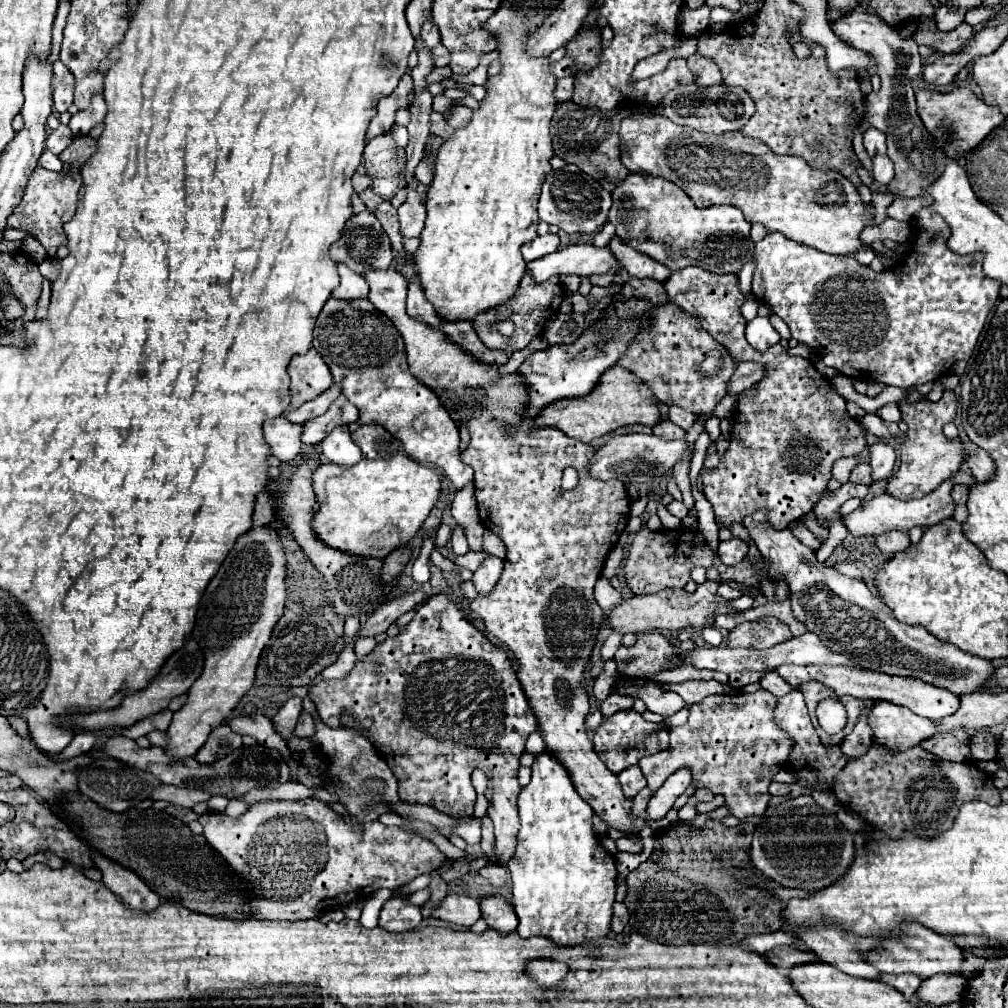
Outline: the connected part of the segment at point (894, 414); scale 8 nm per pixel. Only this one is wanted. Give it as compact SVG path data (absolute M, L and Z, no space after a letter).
M886 404L886 406L882 406L882 408L876 412L876 416L880 416L884 422L896 422L896 424L902 420L900 410L898 410L896 404Z

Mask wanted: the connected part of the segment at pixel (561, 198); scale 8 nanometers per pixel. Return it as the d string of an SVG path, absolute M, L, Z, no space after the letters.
M566 164L564 168L552 170L546 176L538 202L538 214L542 222L556 224L560 230L568 234L584 234L596 232L600 226L604 226L604 222L608 220L610 206L612 206L610 194L592 176L588 176L574 164Z

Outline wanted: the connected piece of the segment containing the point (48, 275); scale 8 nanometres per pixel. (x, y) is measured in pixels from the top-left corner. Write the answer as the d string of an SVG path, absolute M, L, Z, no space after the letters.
M46 258L46 260L40 264L40 274L42 274L46 280L54 282L54 280L58 278L58 274L60 274L60 260L58 260L58 258Z

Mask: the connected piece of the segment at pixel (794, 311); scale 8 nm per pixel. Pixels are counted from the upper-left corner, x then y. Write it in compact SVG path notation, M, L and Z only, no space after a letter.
M920 208L914 214L914 228L914 246L906 252L906 266L896 264L892 270L882 272L862 266L852 254L824 254L792 242L782 234L770 232L756 244L754 260L758 268L752 280L752 294L756 300L768 304L772 312L788 324L792 338L810 346L818 356L822 356L826 366L836 368L836 372L848 378L882 382L904 390L936 382L950 374L954 362L970 360L986 318L998 302L1000 282L984 274L982 254L960 256L946 246L950 228L932 210Z

